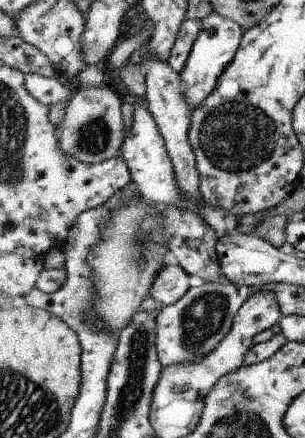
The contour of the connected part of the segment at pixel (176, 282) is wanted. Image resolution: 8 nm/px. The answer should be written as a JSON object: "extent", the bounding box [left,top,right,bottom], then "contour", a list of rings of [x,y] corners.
{"extent":[153,264,190,306],"contour":[[[180,264],[168,265],[153,287],[153,296],[164,306],[178,305],[190,293],[190,276]]]}

